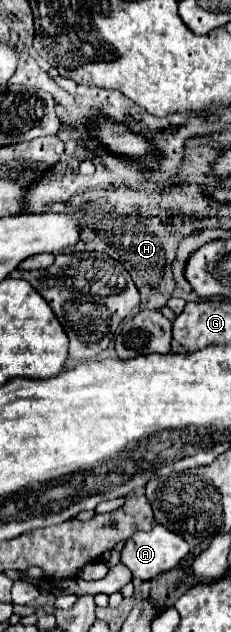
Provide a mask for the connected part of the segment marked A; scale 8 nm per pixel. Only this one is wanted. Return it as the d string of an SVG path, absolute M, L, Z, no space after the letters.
M155 524L149 532L137 532L125 542L121 562L135 578L151 580L177 566L187 554L189 544L181 536L161 524Z

